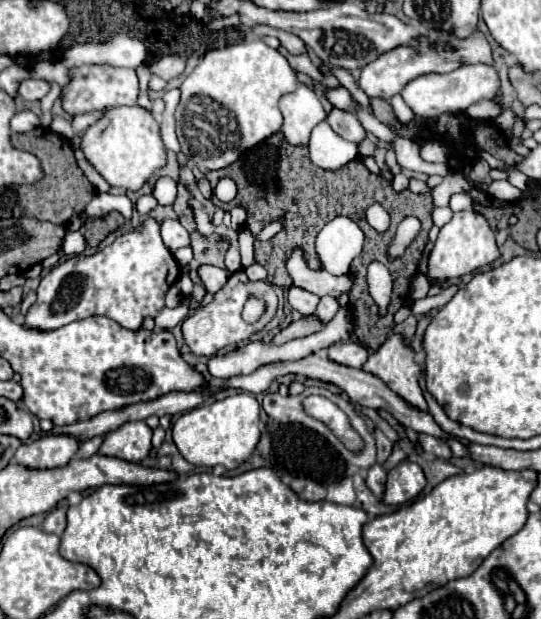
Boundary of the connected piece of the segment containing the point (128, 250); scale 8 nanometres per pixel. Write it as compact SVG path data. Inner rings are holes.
M147 217L137 229L123 233L97 253L71 257L53 267L37 287L37 303L25 315L25 325L57 329L71 321L103 315L135 331L145 317L155 317L165 307L165 295L179 275L179 263L161 241L159 221Z

